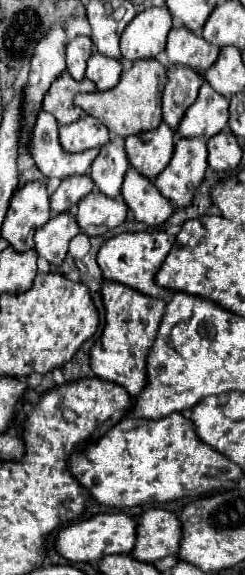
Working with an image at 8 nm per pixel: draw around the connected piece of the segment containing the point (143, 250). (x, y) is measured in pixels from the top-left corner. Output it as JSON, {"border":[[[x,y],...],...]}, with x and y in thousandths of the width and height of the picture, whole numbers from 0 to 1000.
{"border":[[[580,402],[580,405],[490,405],[457,416],[441,416],[416,433],[400,437],[400,461],[424,471],[424,485],[473,489],[498,496],[522,496],[539,503],[563,503],[571,510],[596,510],[612,517],[661,517],[694,520],[718,513],[694,503],[669,503],[637,492],[637,475],[661,464],[661,454],[694,440],[694,430],[710,426],[710,409],[686,409],[678,402]]]}

